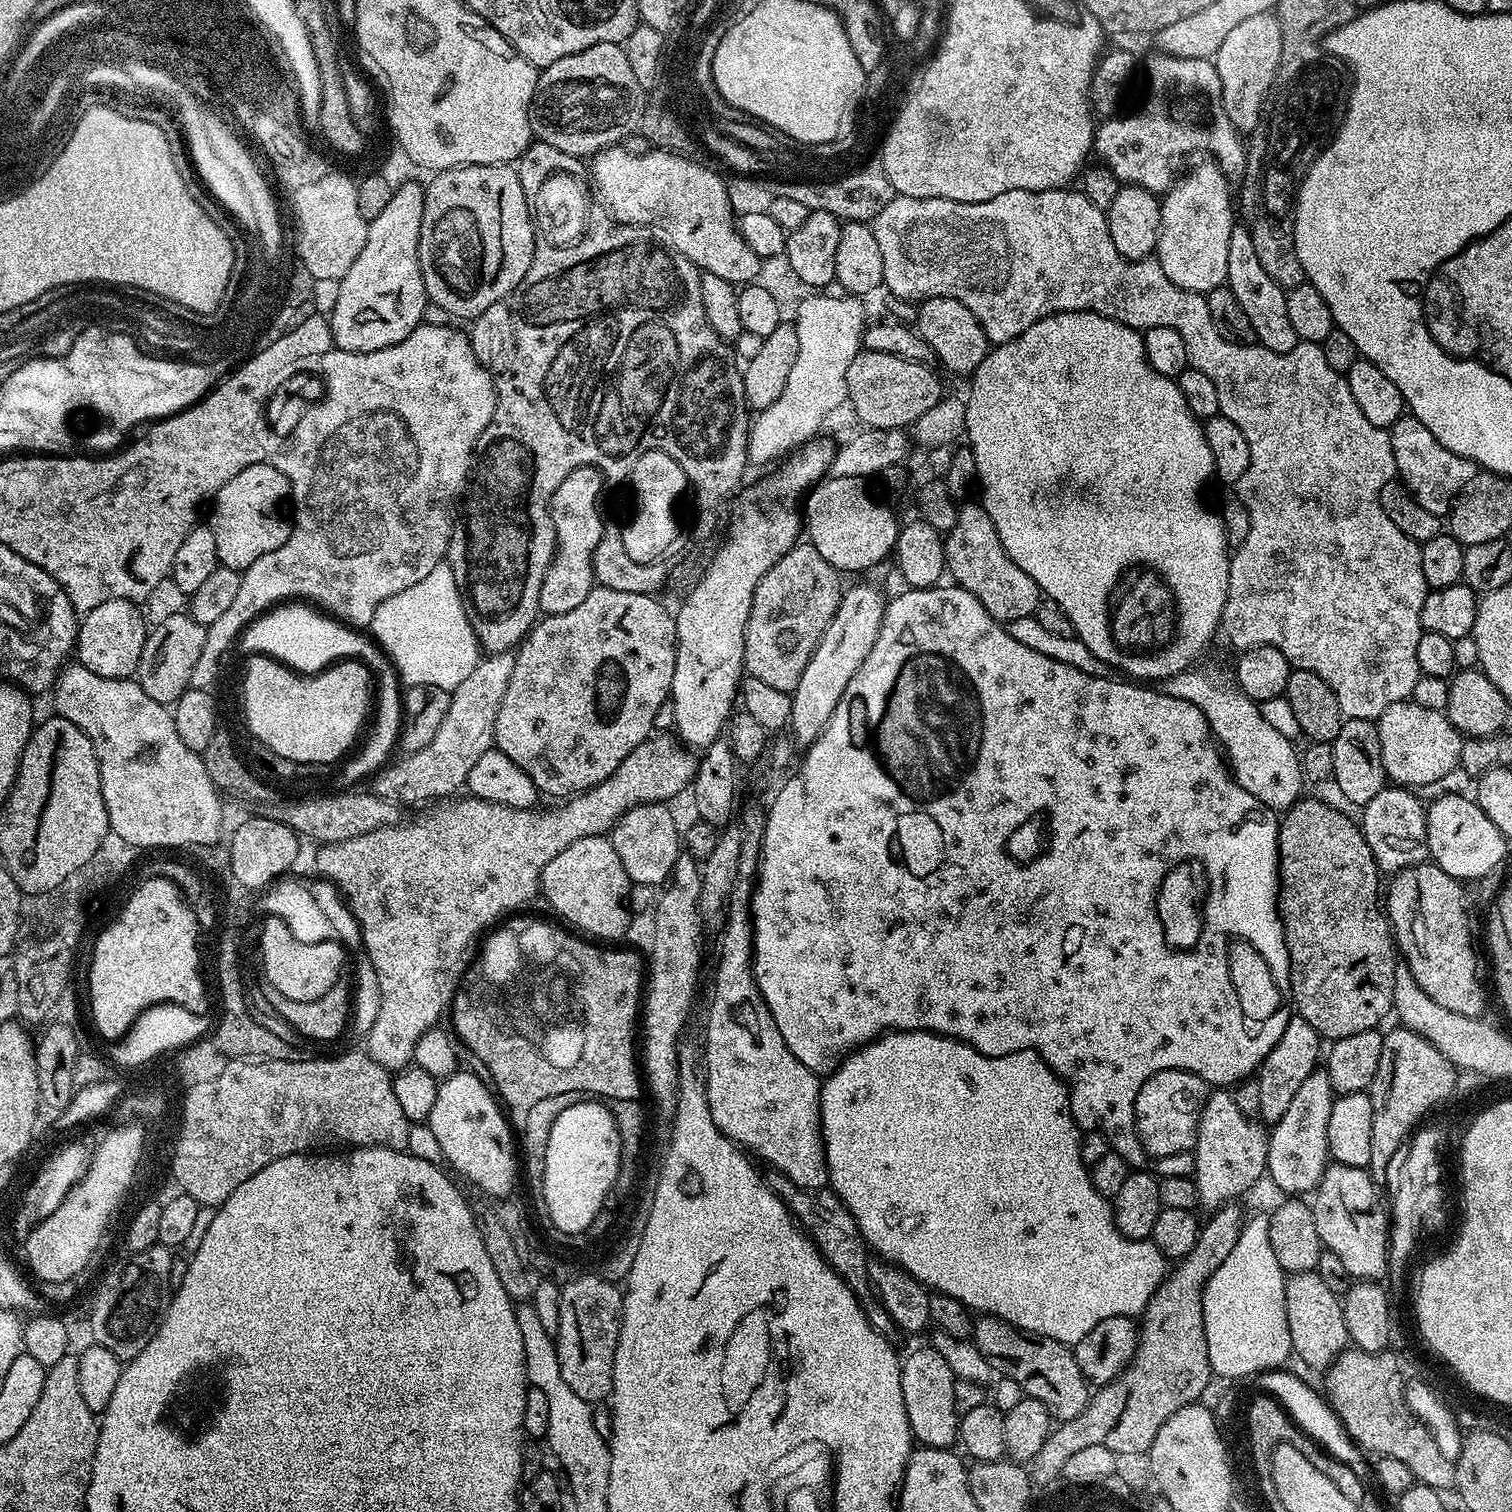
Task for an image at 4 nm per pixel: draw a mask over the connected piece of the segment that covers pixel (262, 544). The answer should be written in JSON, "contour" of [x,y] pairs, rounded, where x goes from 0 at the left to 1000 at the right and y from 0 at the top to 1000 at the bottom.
{"contour":[[[173,306],[163,308],[160,313],[155,313],[147,324],[140,331],[140,345],[139,349],[142,353],[142,362],[144,364],[146,373],[149,376],[161,377],[165,372],[184,364],[193,352],[189,334],[192,331],[192,323],[189,313],[183,310],[182,306]]]}

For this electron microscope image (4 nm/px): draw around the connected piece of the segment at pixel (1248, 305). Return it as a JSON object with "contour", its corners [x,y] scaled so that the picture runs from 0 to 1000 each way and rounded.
{"contour":[[[815,150],[813,157],[813,168],[812,169],[812,184],[811,189],[819,197],[824,210],[827,210],[827,216],[829,216],[831,227],[837,231],[843,231],[845,234],[851,234],[856,231],[858,226],[856,221],[856,216],[851,208],[851,192],[837,181],[832,168],[829,166],[829,157],[825,150]]]}

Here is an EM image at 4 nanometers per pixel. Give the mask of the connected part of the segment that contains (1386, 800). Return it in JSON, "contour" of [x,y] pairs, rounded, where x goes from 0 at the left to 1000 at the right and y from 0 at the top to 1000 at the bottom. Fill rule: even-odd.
{"contour":[[[916,520],[900,535],[901,541],[899,540],[898,544],[913,577],[923,578],[934,572],[941,571],[945,567],[942,556],[944,536],[936,526],[935,523],[927,520]]]}

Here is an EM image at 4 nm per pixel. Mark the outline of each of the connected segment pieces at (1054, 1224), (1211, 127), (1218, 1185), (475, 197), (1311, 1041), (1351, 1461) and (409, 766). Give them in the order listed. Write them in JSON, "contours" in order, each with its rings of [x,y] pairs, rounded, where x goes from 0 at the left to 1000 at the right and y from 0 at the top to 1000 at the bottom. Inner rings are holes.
{"contours":[[[[585,683],[558,699],[544,715],[542,721],[542,745],[545,749],[545,763],[550,788],[557,792],[562,803],[569,808],[572,821],[575,821],[579,827],[580,825],[582,827],[580,829],[586,832],[587,835],[599,840],[612,852],[628,856],[628,858],[634,858],[634,861],[638,862],[641,866],[659,870],[672,878],[711,890],[716,885],[718,885],[718,882],[721,882],[721,880],[724,880],[724,877],[726,877],[726,874],[731,872],[753,871],[762,860],[765,852],[771,847],[771,831],[759,820],[748,820],[741,815],[735,805],[735,793],[730,792],[726,795],[722,790],[718,794],[714,792],[714,775],[717,772],[714,763],[716,747],[709,738],[706,718],[682,693],[665,698],[650,698],[641,690],[630,688],[628,685],[621,685],[620,683]],[[716,820],[720,820],[720,825],[717,831],[714,831],[709,827]]],[[[769,34],[764,36],[759,40],[759,64],[757,69],[747,77],[738,77],[724,85],[724,101],[728,103],[727,108],[735,112],[741,122],[751,122],[765,128],[772,127],[778,121],[788,101],[801,102],[810,116],[820,118],[825,109],[825,99],[823,91],[810,72],[808,52],[806,52],[804,42],[801,39],[772,37]]],[[[812,721],[800,722],[796,733],[794,735],[794,744],[792,746],[791,757],[791,775],[790,780],[794,800],[804,800],[810,796],[815,796],[825,786],[828,786],[833,780],[833,777],[837,777],[839,771],[839,752],[837,744],[833,740],[825,738],[819,733],[817,724]]],[[[306,108],[304,111],[295,111],[289,113],[286,116],[288,117],[284,120],[282,120],[280,125],[279,152],[278,153],[278,159],[276,160],[276,171],[278,171],[279,184],[280,185],[280,191],[284,199],[296,206],[299,210],[310,213],[316,208],[319,208],[319,205],[322,205],[323,202],[335,199],[338,196],[339,192],[345,187],[345,184],[348,184],[348,179],[351,179],[351,173],[353,171],[356,163],[356,156],[353,153],[353,143],[351,140],[350,130],[347,129],[345,120],[339,108]]],[[[859,671],[855,671],[854,674],[852,675],[848,687],[845,687],[843,694],[840,694],[840,697],[837,697],[837,700],[833,703],[833,707],[829,712],[829,714],[832,716],[833,725],[833,735],[832,738],[837,744],[841,745],[846,742],[848,737],[851,737],[851,733],[853,731],[853,728],[856,727],[856,724],[858,722],[858,718],[861,718],[861,716],[864,716],[864,713],[874,703],[874,693],[873,696],[873,690],[874,691],[874,686],[870,683],[869,679],[866,679],[866,676],[864,676]]],[[[839,906],[833,911],[833,915],[837,921],[841,923],[853,937],[854,937],[855,942],[860,945],[862,949],[870,952],[876,960],[880,961],[882,964],[885,964],[885,967],[888,967],[890,970],[893,970],[893,972],[896,972],[896,975],[898,975],[898,978],[904,979],[906,976],[906,971],[902,969],[903,965],[903,961],[900,960],[896,952],[892,950],[889,942],[884,937],[884,933],[881,929],[878,928],[875,923],[873,923],[865,915],[862,915],[857,910],[849,907],[852,906]]],[[[339,430],[321,433],[317,438],[313,440],[313,443],[311,443],[311,446],[302,455],[298,456],[298,470],[295,470],[295,475],[292,475],[292,480],[290,480],[287,489],[280,495],[265,499],[266,501],[263,505],[257,505],[249,511],[245,516],[245,523],[250,525],[250,528],[255,528],[255,530],[261,530],[265,533],[278,531],[280,532],[281,530],[288,530],[304,524],[310,518],[310,513],[313,507],[313,504],[316,504],[316,501],[319,501],[319,499],[321,499],[321,496],[326,494],[329,470],[332,467],[337,446],[340,446],[341,437],[341,432]]]]}

